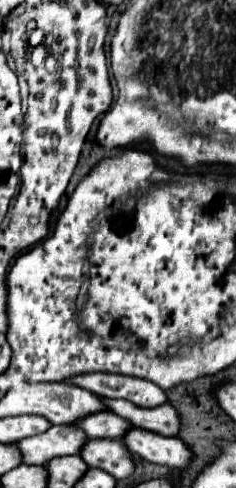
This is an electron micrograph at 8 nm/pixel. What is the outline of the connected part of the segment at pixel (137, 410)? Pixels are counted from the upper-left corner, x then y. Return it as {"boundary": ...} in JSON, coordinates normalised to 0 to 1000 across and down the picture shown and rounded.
{"boundary":[[[436,816],[428,824],[462,844],[487,844],[496,852],[547,861],[564,873],[674,885],[691,893],[742,893],[750,889],[750,844],[733,844],[725,828],[682,828],[657,836],[597,836],[538,820],[470,820]]]}

